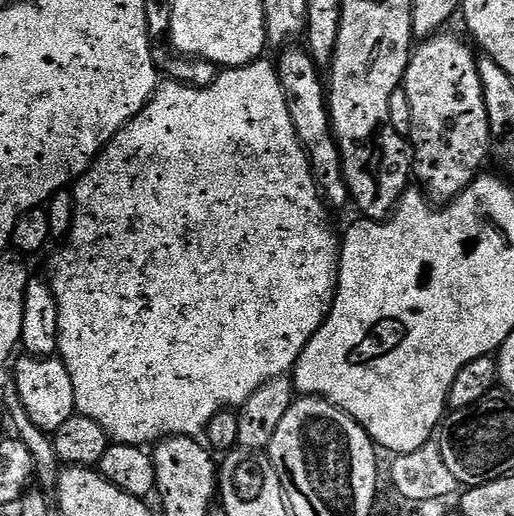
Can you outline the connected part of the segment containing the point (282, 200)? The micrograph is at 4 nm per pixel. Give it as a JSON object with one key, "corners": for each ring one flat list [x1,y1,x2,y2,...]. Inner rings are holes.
{"corners":[[262,58,253,60,249,64,244,64,238,68,227,68,218,71,215,82,211,82,211,86,206,88,192,88,171,79,158,83,156,90,153,92,153,97,145,103,141,113,126,122,113,135,111,143,105,145,105,148,96,156,93,163,85,169,85,173,77,177,71,191,74,202,73,225,70,226,67,239,61,245,66,244,50,258,49,273,47,273,49,285,55,294,55,302,59,308,57,356,67,366,67,374,71,374,71,387,75,390,77,412,80,415,95,418,95,422,99,422,99,426,103,426,103,430,107,433,112,443,149,446,170,436,200,437,206,431,213,415,225,409,240,409,241,404,247,402,247,398,251,398,251,394,259,386,263,386,263,382,267,382,276,376,292,373,293,367,297,365,297,359,301,357,303,350,307,346,307,342,311,342,311,338,317,333,321,323,325,321,325,315,329,313,329,308,333,304,335,277,339,263,339,240,338,237,333,237,332,226,325,224,327,205,322,200,320,192,317,191,317,183,313,177,309,159,295,134,295,126,291,126,291,113,287,110,287,102,283,98,283,86,279,82,277,65,272,59]]}

